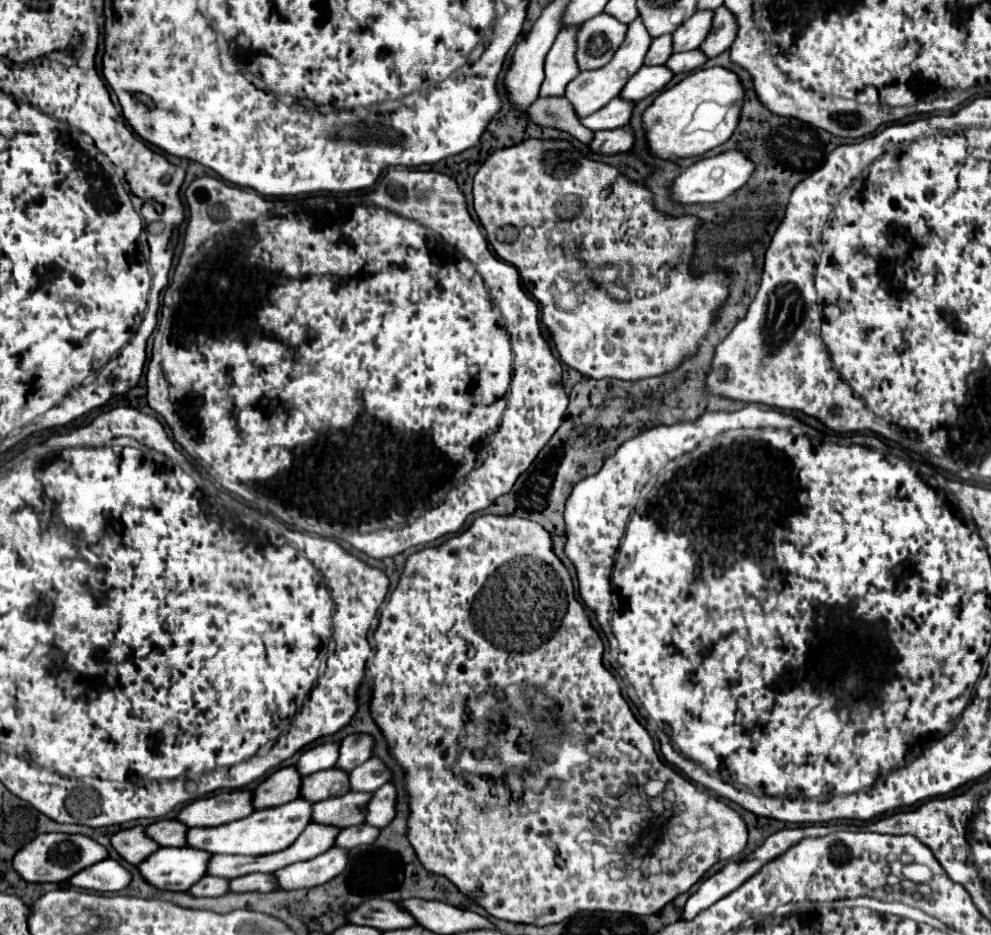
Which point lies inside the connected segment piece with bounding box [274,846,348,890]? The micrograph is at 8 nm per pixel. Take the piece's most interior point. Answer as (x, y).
(314, 872)

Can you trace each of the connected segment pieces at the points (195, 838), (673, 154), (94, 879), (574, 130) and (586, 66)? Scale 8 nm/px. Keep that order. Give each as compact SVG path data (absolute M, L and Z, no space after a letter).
M296 798L280 808L264 808L264 812L252 812L246 818L234 820L232 824L222 824L216 828L190 828L188 830L188 846L206 850L210 854L246 854L246 856L262 856L288 848L300 832L312 822L312 804L310 800Z
M722 66L696 70L676 86L662 90L652 106L644 112L644 128L648 146L660 158L688 158L724 144L740 122L740 106L744 104L742 80Z
M108 858L108 860L96 862L96 864L84 868L82 872L78 872L76 876L72 876L70 884L76 888L84 888L84 890L118 892L118 890L126 888L130 884L130 880L132 880L132 874L122 864Z
M566 96L538 98L528 108L528 116L532 122L536 122L540 126L550 126L550 128L570 132L574 138L578 138L584 144L592 142L594 132L588 132L588 128L584 128L582 120L578 116L574 116L572 104L568 104Z
M606 12L584 22L578 32L578 52L576 60L580 70L596 70L612 60L620 44L624 42L628 26L620 24L614 16Z

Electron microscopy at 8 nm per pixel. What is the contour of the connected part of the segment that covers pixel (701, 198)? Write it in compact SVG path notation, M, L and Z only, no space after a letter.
M740 150L722 152L712 158L702 158L694 162L690 168L686 168L672 184L672 200L678 204L706 204L706 202L720 202L726 200L732 192L742 188L748 182L748 176L752 176L754 164L744 156Z

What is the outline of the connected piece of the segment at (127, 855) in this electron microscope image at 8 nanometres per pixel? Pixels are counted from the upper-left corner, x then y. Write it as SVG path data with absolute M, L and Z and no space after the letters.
M144 826L120 830L112 836L112 846L130 864L142 864L152 852L160 848L160 844L152 844L152 840L144 836Z

